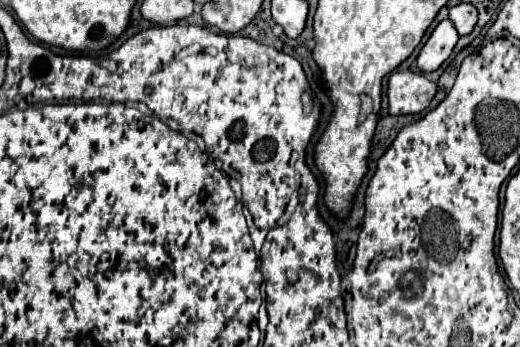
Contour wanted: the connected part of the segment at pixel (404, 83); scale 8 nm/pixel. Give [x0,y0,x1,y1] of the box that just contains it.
[389,71,437,115]

